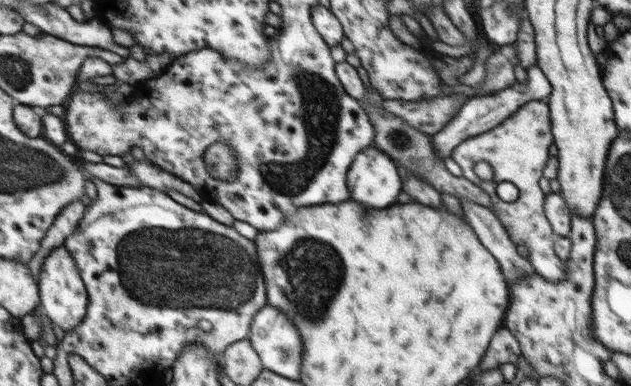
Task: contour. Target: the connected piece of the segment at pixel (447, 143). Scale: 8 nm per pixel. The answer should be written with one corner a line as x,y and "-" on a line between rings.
535,64
527,67
526,71
527,81
525,83
515,82
510,87
490,93
489,95
469,97
463,107
459,109
459,113
455,114
453,120
443,126
441,131
431,136
431,146
435,148
437,158
444,160
451,157
453,150
459,146
461,142
497,127
530,100
546,100
551,94
552,86
549,79
545,76
545,73
541,70
541,67

